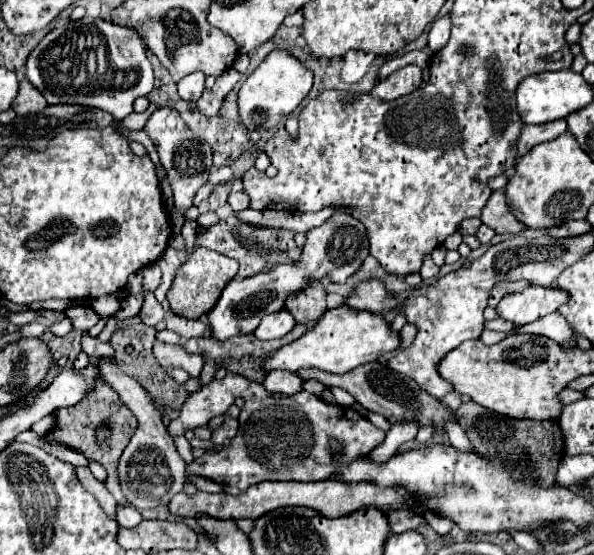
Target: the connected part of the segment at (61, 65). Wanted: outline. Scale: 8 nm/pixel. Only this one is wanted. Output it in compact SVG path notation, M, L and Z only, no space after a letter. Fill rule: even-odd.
M81 18L77 22L67 22L53 28L29 54L27 58L27 80L39 88L49 104L81 104L105 110L115 116L115 120L123 120L133 112L133 102L139 96L147 96L153 90L153 68L145 56L145 42L133 28L121 28L103 18ZM85 64L87 76L83 78L81 68Z

